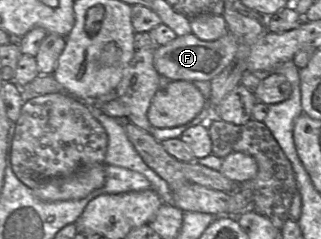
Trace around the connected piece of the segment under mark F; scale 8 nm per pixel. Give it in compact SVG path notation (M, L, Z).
M230 32L215 41L204 41L190 33L177 36L166 45L156 46L153 63L160 76L164 76L171 81L211 82L233 61L237 50L236 38Z

